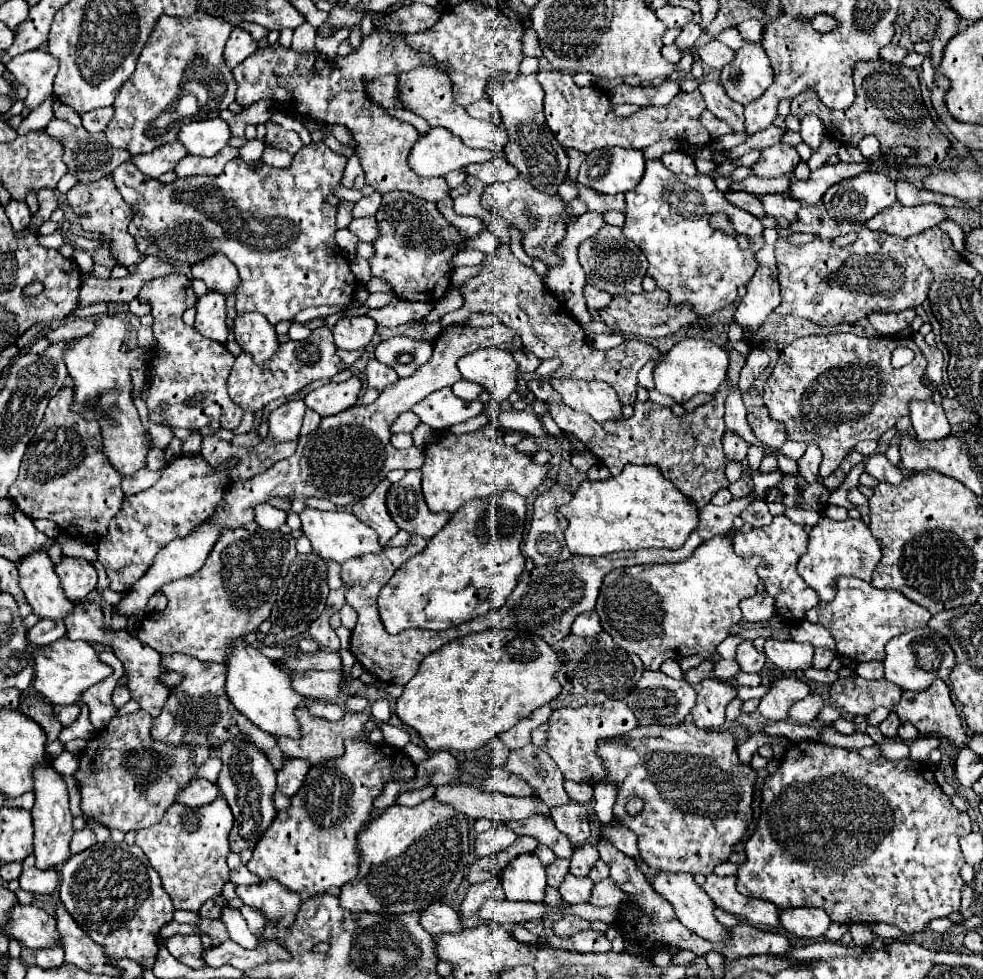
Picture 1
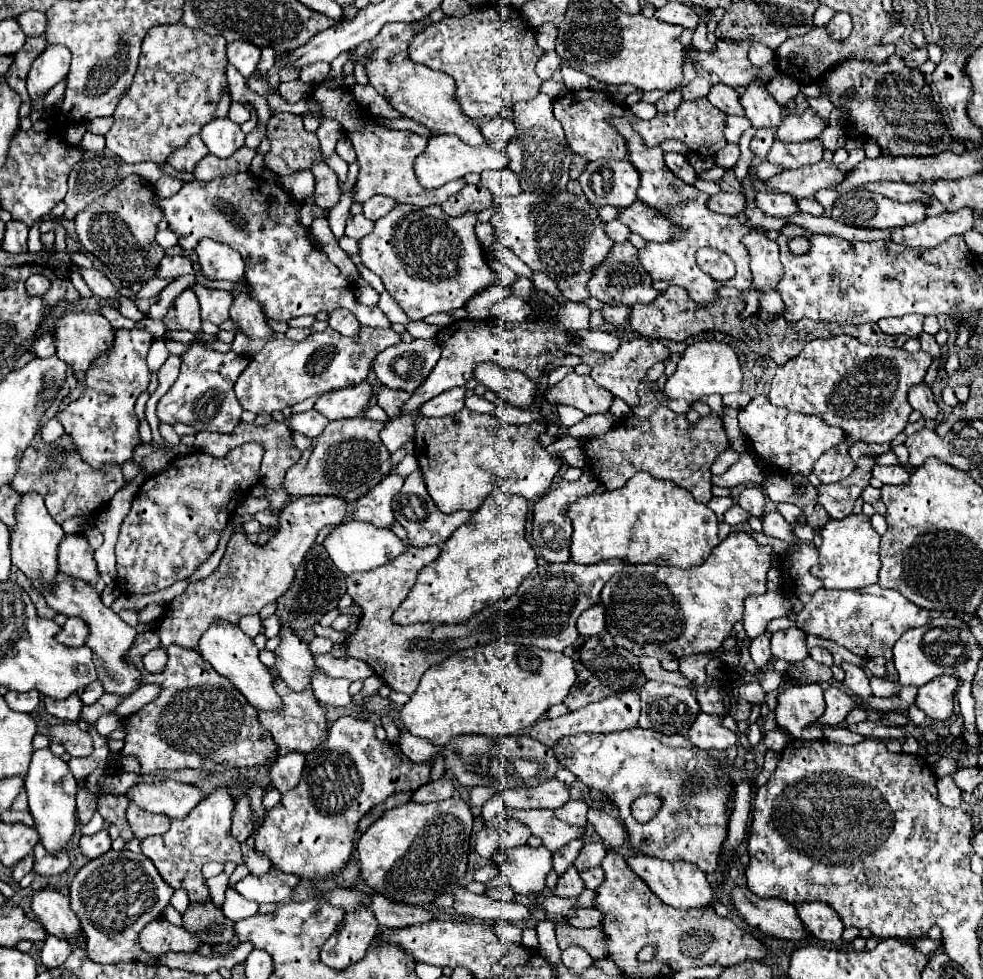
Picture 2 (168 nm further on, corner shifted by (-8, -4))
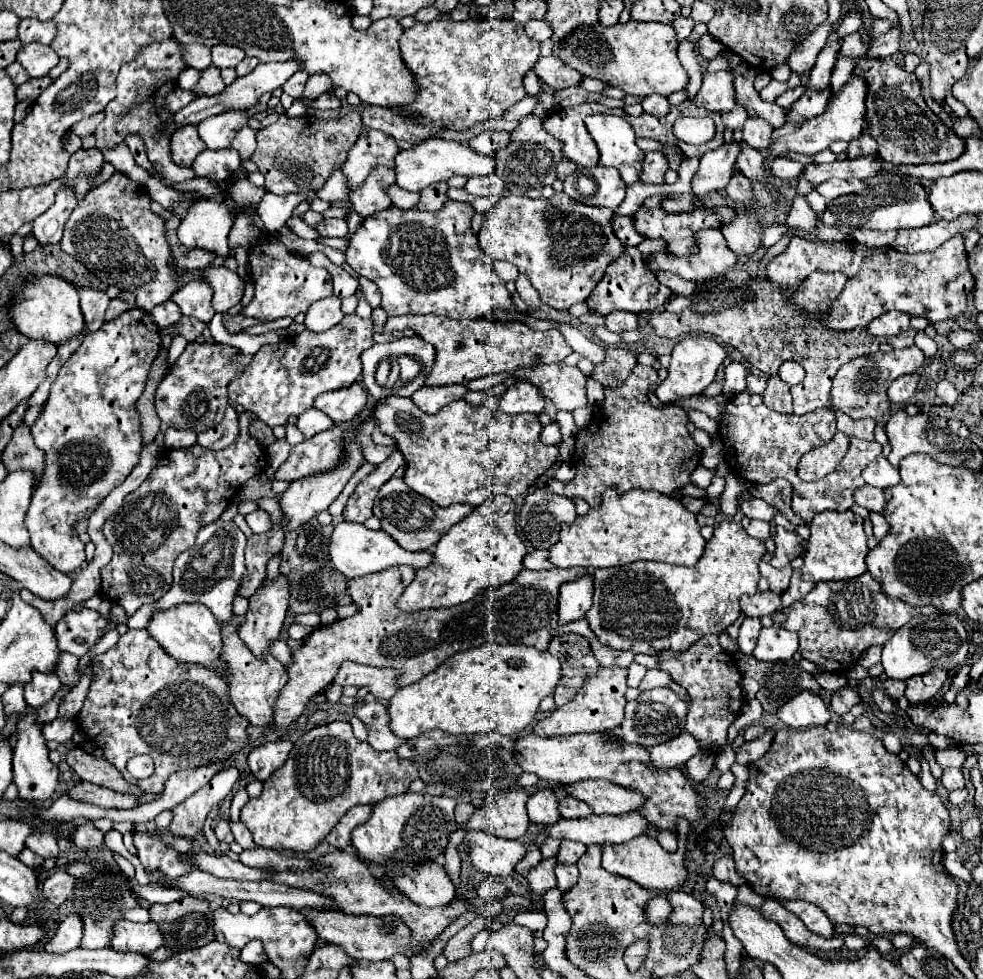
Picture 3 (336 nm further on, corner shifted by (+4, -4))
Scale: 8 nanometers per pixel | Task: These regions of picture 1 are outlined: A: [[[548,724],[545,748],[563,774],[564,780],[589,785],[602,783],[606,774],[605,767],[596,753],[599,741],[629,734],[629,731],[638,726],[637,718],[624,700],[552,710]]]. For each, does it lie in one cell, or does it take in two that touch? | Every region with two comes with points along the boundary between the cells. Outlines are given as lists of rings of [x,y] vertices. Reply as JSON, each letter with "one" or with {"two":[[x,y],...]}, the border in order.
{"A":"one"}

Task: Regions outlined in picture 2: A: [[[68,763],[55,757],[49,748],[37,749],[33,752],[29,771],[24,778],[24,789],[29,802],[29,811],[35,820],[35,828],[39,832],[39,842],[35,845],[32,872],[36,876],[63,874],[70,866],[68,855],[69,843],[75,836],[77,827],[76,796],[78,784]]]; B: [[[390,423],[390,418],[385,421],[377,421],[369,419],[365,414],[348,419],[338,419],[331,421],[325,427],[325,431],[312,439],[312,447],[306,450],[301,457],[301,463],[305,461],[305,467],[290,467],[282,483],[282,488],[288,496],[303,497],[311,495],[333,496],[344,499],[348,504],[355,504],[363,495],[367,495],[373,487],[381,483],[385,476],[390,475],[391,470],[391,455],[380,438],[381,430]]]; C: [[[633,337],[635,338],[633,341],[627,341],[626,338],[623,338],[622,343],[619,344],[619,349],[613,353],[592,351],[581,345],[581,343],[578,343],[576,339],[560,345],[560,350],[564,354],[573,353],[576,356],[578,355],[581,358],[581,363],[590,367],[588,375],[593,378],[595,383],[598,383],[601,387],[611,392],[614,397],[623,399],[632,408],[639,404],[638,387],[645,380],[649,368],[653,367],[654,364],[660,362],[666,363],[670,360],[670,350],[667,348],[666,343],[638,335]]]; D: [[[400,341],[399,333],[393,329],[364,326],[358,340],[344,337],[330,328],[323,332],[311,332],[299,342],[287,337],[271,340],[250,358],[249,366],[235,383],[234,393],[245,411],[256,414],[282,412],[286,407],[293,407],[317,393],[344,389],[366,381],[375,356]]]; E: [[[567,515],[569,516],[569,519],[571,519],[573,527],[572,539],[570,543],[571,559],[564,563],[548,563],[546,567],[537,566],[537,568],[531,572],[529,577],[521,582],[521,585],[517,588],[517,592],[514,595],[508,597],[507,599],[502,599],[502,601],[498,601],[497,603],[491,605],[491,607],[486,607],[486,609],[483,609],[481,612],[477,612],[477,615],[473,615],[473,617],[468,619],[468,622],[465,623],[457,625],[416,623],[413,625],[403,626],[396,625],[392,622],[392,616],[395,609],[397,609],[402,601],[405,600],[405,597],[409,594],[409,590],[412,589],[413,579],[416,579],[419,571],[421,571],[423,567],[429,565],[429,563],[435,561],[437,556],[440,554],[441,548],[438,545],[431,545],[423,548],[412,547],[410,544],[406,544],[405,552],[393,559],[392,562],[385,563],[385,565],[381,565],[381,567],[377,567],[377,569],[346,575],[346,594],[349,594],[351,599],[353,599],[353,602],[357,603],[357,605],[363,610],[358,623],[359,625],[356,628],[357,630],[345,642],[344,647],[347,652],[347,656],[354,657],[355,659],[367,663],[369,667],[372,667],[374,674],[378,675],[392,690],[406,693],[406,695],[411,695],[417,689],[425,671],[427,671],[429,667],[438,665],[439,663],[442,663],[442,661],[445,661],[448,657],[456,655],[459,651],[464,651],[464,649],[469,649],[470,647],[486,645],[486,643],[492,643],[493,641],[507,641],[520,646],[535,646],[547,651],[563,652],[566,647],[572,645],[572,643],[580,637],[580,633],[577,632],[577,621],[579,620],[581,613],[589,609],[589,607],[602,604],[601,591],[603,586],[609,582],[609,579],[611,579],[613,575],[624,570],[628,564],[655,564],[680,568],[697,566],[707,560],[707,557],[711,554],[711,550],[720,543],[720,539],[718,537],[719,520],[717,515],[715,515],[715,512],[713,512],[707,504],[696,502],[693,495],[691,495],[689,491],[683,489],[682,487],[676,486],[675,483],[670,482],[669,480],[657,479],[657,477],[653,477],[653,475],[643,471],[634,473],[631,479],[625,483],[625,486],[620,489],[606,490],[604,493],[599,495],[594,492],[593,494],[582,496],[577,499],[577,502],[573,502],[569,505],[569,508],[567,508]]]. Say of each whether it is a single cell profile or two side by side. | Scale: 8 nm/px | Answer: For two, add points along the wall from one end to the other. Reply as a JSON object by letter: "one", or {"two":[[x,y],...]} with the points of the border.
{"A":{"two":[[40,841],[40,844],[48,852],[56,853],[63,849],[65,850]]},"B":"one","C":"one","D":"one","E":{"two":[[569,560],[590,564],[613,557],[623,559],[628,563]]}}

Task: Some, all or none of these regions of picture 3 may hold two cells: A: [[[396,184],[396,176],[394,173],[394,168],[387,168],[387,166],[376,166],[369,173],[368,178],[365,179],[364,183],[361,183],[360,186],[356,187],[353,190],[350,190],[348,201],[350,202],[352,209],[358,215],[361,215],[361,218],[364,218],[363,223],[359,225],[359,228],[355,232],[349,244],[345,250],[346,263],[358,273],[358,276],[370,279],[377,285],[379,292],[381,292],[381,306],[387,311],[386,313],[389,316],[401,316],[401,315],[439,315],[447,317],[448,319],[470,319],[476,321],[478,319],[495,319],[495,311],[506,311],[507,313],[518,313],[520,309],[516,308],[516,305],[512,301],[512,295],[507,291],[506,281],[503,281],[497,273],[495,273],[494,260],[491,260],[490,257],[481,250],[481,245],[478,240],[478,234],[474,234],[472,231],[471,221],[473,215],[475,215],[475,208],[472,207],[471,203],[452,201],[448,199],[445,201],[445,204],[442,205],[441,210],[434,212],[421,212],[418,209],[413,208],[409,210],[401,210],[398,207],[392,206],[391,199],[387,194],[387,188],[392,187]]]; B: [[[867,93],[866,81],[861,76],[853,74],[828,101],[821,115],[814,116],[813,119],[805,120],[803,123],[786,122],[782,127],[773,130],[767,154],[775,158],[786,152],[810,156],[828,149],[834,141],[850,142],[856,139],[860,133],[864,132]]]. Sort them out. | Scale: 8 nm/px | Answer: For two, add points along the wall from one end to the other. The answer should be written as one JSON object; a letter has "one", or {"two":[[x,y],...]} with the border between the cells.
{"A":{"two":[[392,206],[373,212],[364,218]]},"B":"one"}

